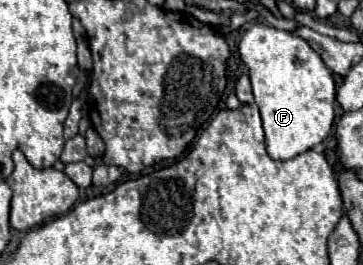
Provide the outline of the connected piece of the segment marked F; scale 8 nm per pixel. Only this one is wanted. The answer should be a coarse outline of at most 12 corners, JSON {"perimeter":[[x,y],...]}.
{"perimeter":[[241,37],[271,159],[329,137],[335,81],[305,39]]}

